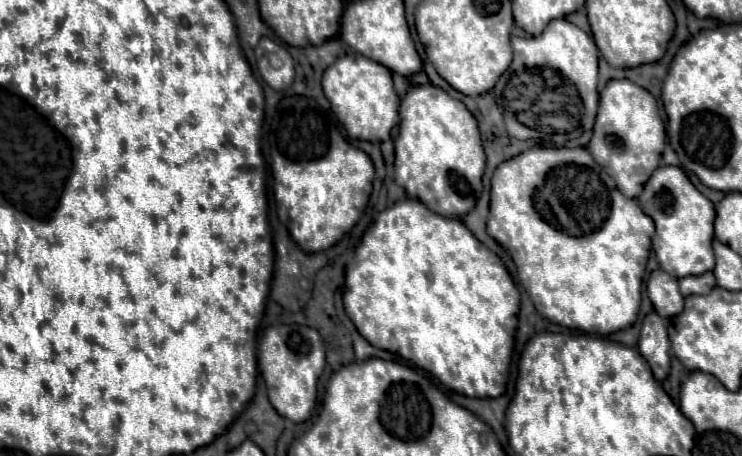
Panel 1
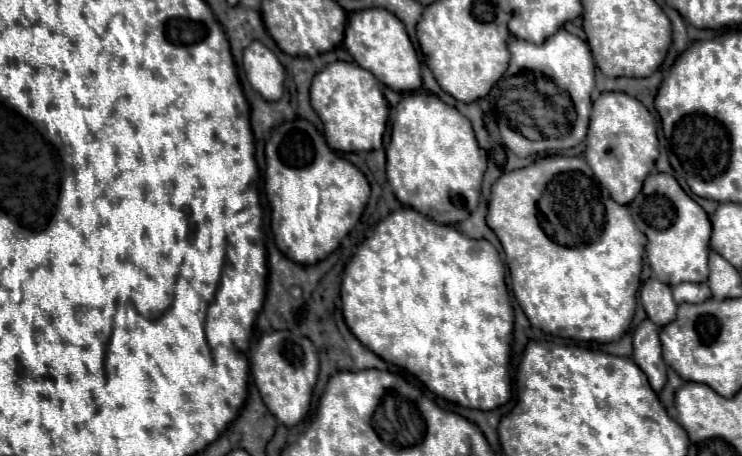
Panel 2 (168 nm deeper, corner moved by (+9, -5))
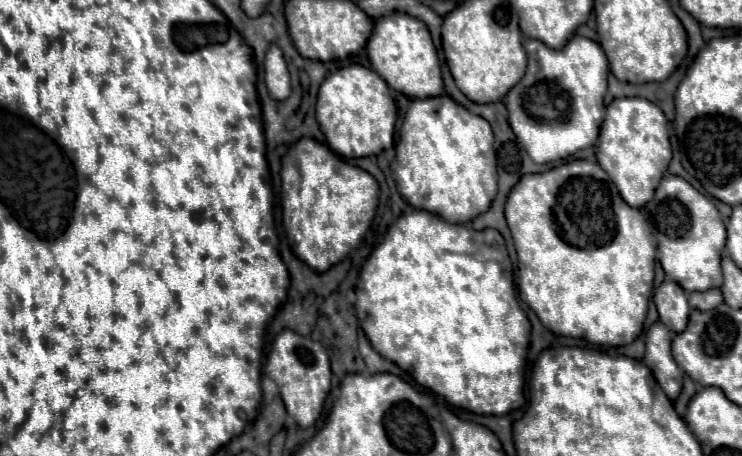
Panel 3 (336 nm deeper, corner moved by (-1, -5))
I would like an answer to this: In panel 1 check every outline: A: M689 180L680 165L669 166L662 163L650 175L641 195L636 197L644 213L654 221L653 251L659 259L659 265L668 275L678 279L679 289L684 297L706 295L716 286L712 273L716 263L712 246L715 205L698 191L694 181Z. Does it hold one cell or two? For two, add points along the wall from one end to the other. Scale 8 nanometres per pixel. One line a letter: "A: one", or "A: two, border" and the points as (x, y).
A: two, border (711, 271), (708, 270), (700, 274), (688, 274), (678, 279)

